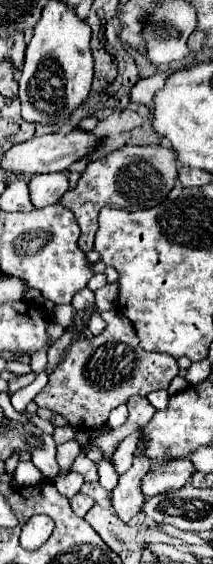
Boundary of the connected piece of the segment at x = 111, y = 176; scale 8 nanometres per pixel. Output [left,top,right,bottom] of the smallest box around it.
[60,146,176,252]

